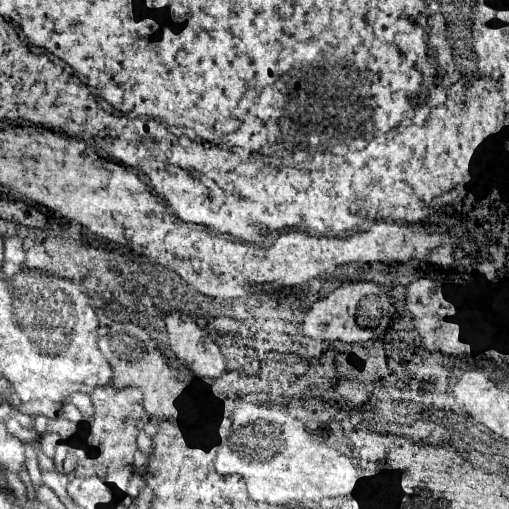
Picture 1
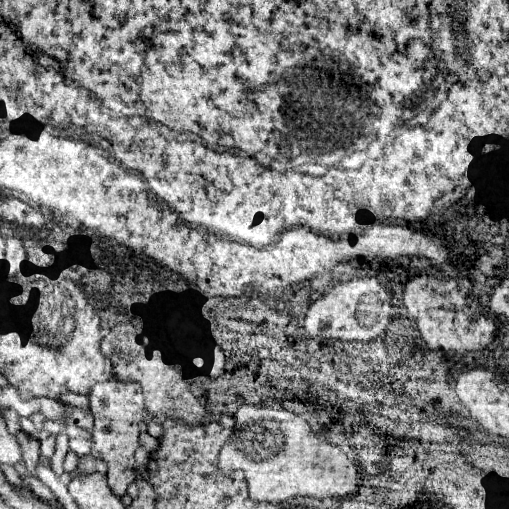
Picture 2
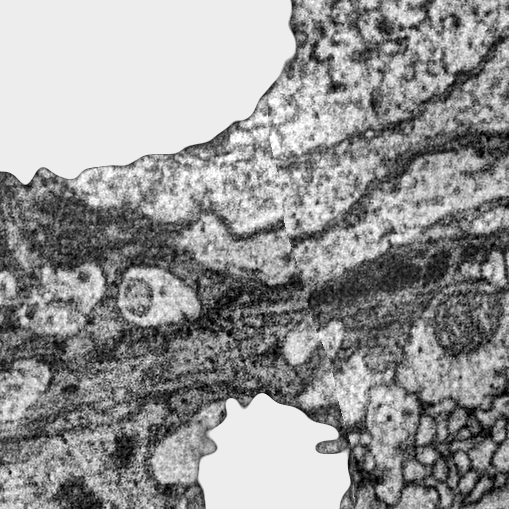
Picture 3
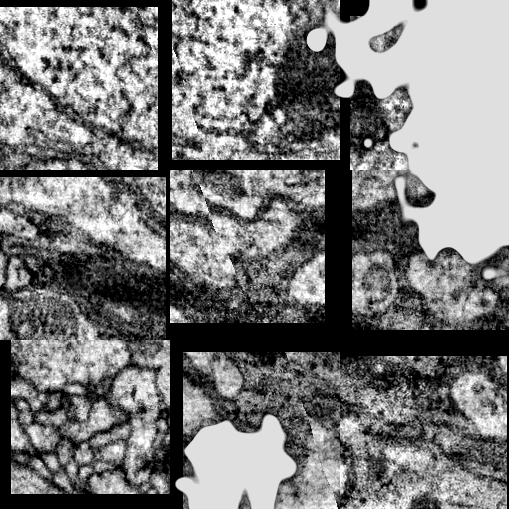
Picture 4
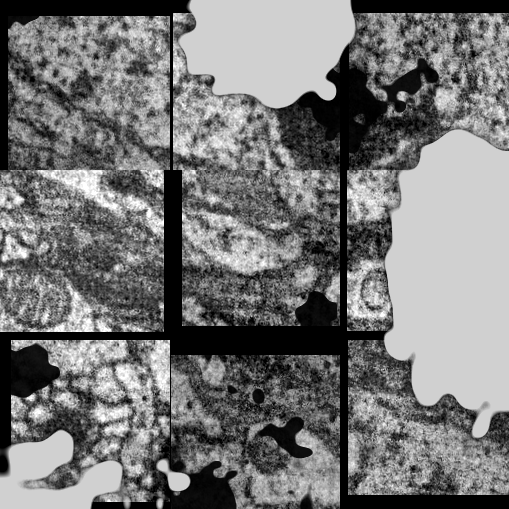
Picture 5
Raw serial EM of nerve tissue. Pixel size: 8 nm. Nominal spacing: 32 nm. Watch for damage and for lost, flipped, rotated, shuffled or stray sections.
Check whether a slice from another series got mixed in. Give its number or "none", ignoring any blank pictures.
none

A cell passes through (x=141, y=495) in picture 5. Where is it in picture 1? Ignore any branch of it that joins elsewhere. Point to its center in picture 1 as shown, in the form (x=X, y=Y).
(x=91, y=495)

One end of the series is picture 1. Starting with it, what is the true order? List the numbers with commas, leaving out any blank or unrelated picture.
1, 2, 3, 4, 5

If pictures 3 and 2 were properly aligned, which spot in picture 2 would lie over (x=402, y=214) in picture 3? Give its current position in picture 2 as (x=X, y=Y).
(x=108, y=203)

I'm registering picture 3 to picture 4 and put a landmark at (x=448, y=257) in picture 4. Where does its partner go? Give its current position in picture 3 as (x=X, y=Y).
(x=66, y=267)

